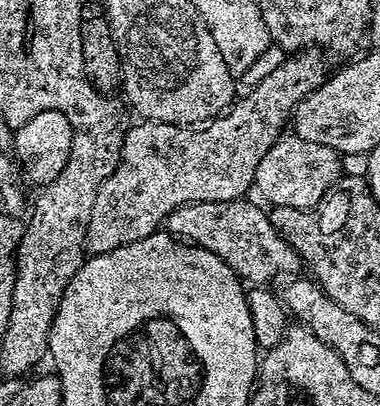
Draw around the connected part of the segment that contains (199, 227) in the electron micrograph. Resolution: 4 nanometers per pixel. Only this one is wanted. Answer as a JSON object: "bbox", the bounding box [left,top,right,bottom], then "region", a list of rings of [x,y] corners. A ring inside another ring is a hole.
{"bbox":[163,198,303,285],"region":[[[243,198],[183,205],[165,218],[163,227],[173,238],[215,253],[215,257],[222,259],[246,284],[269,285],[280,275],[296,276],[300,272],[297,270],[303,267],[301,258],[287,245],[277,227],[271,225],[268,214],[249,202]]]}

